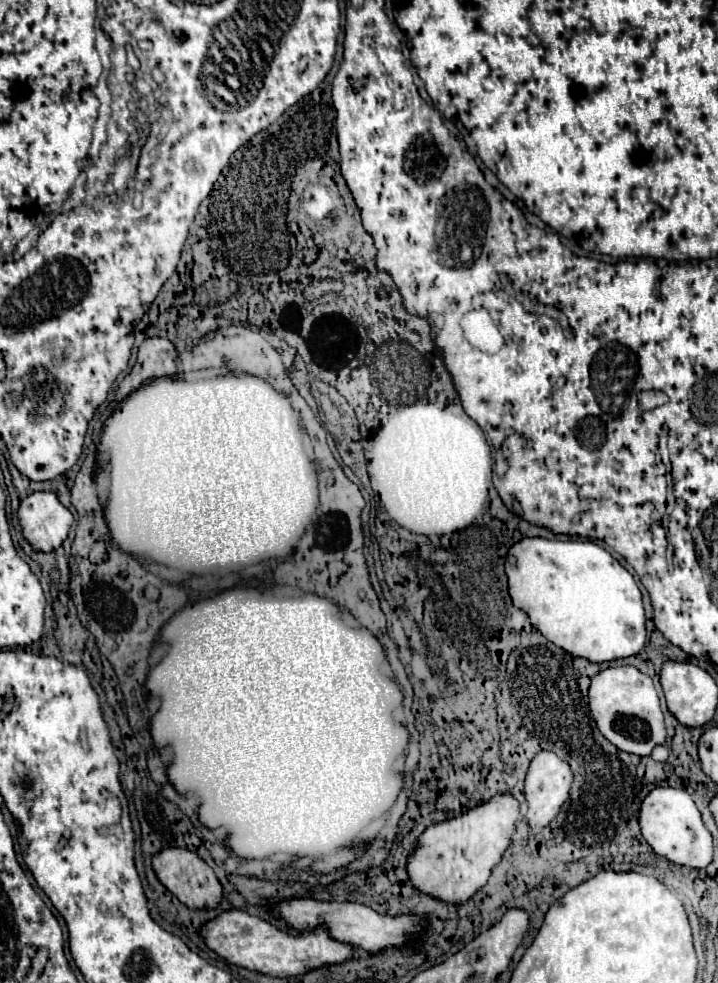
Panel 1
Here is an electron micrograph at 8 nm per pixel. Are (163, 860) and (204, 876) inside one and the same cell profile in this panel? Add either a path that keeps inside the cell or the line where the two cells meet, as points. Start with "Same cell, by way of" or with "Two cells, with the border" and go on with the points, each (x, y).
Same cell, by way of (186, 861)

